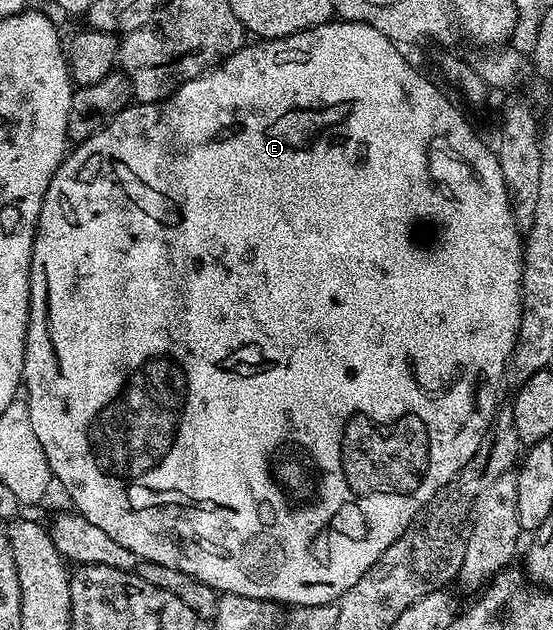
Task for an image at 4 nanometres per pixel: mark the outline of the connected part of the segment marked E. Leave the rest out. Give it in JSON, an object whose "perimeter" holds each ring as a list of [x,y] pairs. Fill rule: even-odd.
{"perimeter":[[[332,18],[332,19],[330,19],[330,20],[328,20],[328,21],[327,21],[327,23],[326,23],[326,24],[318,24],[318,26],[316,26],[316,28],[307,28],[307,29],[306,29],[306,30],[304,30],[304,32],[298,32],[298,33],[297,33],[297,34],[293,34],[293,35],[292,35],[292,36],[286,36],[286,37],[285,37],[285,38],[277,38],[277,39],[276,39],[276,40],[263,40],[263,41],[262,41],[262,42],[251,42],[251,43],[248,43],[248,44],[247,44],[247,45],[246,45],[246,46],[245,46],[245,47],[243,47],[243,48],[242,48],[242,49],[241,49],[241,50],[237,50],[237,54],[233,54],[233,55],[232,55],[232,56],[230,56],[230,58],[229,58],[229,59],[228,59],[228,60],[224,60],[224,61],[223,61],[223,63],[222,63],[222,64],[218,64],[218,65],[217,65],[217,66],[216,66],[216,68],[213,68],[213,69],[211,69],[211,71],[210,71],[210,72],[206,72],[206,73],[205,73],[205,74],[201,74],[201,75],[200,75],[200,76],[198,76],[198,77],[197,77],[197,78],[193,78],[193,79],[192,79],[192,80],[190,80],[190,81],[189,81],[189,82],[185,82],[185,83],[184,83],[184,84],[182,84],[182,86],[180,86],[180,87],[179,87],[179,88],[178,88],[178,90],[177,90],[177,91],[175,91],[175,92],[174,92],[174,94],[172,94],[172,96],[171,96],[171,97],[170,97],[170,98],[169,98],[169,99],[167,99],[167,100],[154,100],[154,102],[152,102],[152,103],[151,103],[151,104],[141,104],[141,103],[138,103],[138,102],[135,102],[135,103],[132,103],[132,104],[131,104],[131,105],[130,105],[130,106],[128,106],[128,107],[126,107],[126,108],[123,108],[123,109],[122,109],[122,110],[121,110],[121,111],[119,111],[119,113],[117,113],[117,115],[116,115],[116,116],[115,116],[115,117],[114,117],[114,118],[112,118],[112,119],[111,119],[111,120],[109,120],[109,121],[107,121],[107,123],[106,123],[106,125],[105,125],[105,127],[104,127],[104,128],[102,128],[102,130],[100,130],[100,132],[94,132],[94,133],[93,133],[93,135],[92,135],[92,136],[91,136],[91,137],[89,137],[89,138],[88,138],[88,139],[87,139],[87,140],[81,140],[81,141],[78,141],[78,143],[76,143],[76,144],[75,144],[75,145],[74,145],[74,147],[72,147],[72,148],[71,148],[71,149],[70,149],[70,151],[68,151],[68,153],[67,153],[67,155],[66,155],[66,156],[64,156],[64,157],[63,157],[63,165],[62,165],[62,166],[61,166],[61,167],[59,167],[59,168],[58,168],[58,170],[56,170],[56,172],[55,172],[55,173],[54,173],[54,174],[53,174],[53,178],[52,178],[52,179],[51,179],[51,181],[50,181],[50,182],[49,182],[49,190],[45,190],[45,198],[44,198],[44,199],[43,199],[43,205],[42,205],[42,206],[41,206],[41,214],[40,214],[40,215],[39,215],[39,224],[38,224],[38,226],[36,226],[36,228],[35,228],[35,241],[34,241],[34,242],[33,242],[33,250],[32,250],[32,251],[31,251],[31,305],[30,305],[30,306],[29,306],[29,326],[28,326],[28,327],[27,327],[27,345],[26,345],[26,346],[25,346],[25,362],[24,362],[24,363],[23,363],[23,383],[22,383],[22,387],[23,387],[23,388],[24,388],[24,389],[25,389],[25,403],[26,403],[26,406],[27,406],[27,409],[28,409],[28,410],[29,410],[29,414],[30,414],[30,415],[31,415],[31,417],[32,417],[32,418],[33,418],[33,430],[34,430],[34,432],[35,432],[35,433],[36,433],[36,434],[37,434],[37,442],[41,442],[41,450],[45,450],[45,458],[46,458],[46,459],[47,459],[47,461],[48,461],[48,462],[49,462],[49,466],[50,466],[50,467],[51,467],[51,475],[52,475],[52,477],[54,477],[54,479],[55,479],[55,480],[56,480],[56,481],[57,481],[57,484],[60,484],[60,486],[61,486],[61,487],[63,487],[63,488],[64,488],[64,490],[65,490],[65,491],[67,491],[67,496],[68,496],[68,498],[69,498],[69,499],[71,499],[71,500],[72,500],[72,502],[73,502],[73,503],[75,503],[75,504],[72,504],[72,505],[73,505],[73,508],[74,508],[74,511],[76,511],[76,512],[78,512],[78,513],[79,513],[79,515],[81,515],[81,516],[84,516],[84,517],[85,517],[85,518],[89,518],[89,522],[93,522],[93,526],[98,526],[98,528],[100,528],[100,529],[101,529],[101,530],[105,530],[105,534],[109,534],[109,538],[113,538],[113,542],[117,542],[117,546],[125,546],[125,550],[133,550],[133,554],[134,554],[134,555],[135,555],[135,556],[136,556],[136,558],[138,558],[138,559],[139,559],[139,560],[148,560],[148,561],[149,561],[149,562],[157,562],[157,563],[158,563],[158,564],[160,564],[160,565],[161,565],[161,566],[169,566],[169,570],[181,570],[181,574],[189,574],[189,575],[190,575],[190,576],[192,576],[192,577],[193,577],[193,578],[197,578],[197,582],[205,582],[205,586],[209,586],[209,587],[210,587],[210,588],[212,588],[212,590],[214,590],[214,591],[215,591],[215,592],[217,592],[217,593],[220,593],[220,594],[222,594],[222,593],[224,593],[224,592],[228,592],[228,593],[229,593],[229,594],[241,594],[241,595],[242,595],[242,596],[244,596],[244,597],[245,597],[245,598],[257,598],[257,599],[258,599],[258,600],[274,600],[274,601],[275,601],[275,603],[276,603],[276,604],[286,604],[286,605],[288,605],[288,606],[290,606],[290,605],[292,605],[292,604],[333,604],[333,603],[336,603],[336,601],[338,601],[338,600],[339,600],[339,599],[340,599],[340,598],[342,598],[342,596],[343,596],[343,595],[344,595],[344,594],[345,594],[345,593],[347,593],[347,591],[349,591],[349,589],[351,589],[351,587],[352,587],[352,586],[354,586],[354,585],[355,585],[355,583],[356,583],[356,582],[357,582],[357,581],[359,581],[359,579],[360,579],[360,578],[362,578],[362,576],[363,576],[363,575],[364,575],[364,574],[365,574],[365,573],[367,573],[367,572],[368,572],[368,570],[369,570],[369,569],[371,569],[371,568],[372,568],[372,567],[373,567],[373,566],[374,566],[374,564],[376,564],[376,563],[377,563],[377,561],[378,561],[378,560],[379,560],[379,559],[380,559],[380,558],[381,558],[381,554],[385,554],[385,550],[389,550],[389,546],[393,546],[393,542],[397,542],[397,538],[401,538],[401,534],[402,534],[402,533],[403,533],[403,531],[404,531],[404,530],[406,530],[406,528],[408,528],[408,527],[409,527],[409,525],[410,525],[410,524],[411,524],[411,523],[412,523],[412,522],[413,522],[413,521],[415,521],[415,518],[416,518],[416,516],[418,516],[418,515],[419,515],[419,513],[420,513],[420,512],[422,512],[422,510],[423,510],[423,507],[424,507],[424,506],[426,506],[426,505],[427,505],[427,504],[428,504],[428,503],[429,503],[429,502],[430,502],[430,501],[431,501],[431,499],[432,499],[432,498],[433,498],[433,497],[435,497],[435,496],[436,496],[436,494],[438,494],[438,492],[439,492],[439,491],[441,491],[441,489],[442,489],[442,488],[443,488],[443,487],[444,487],[444,486],[446,486],[446,484],[448,484],[448,482],[449,482],[449,481],[450,481],[450,480],[454,480],[454,479],[455,479],[455,477],[456,477],[456,476],[458,476],[458,474],[459,474],[459,472],[460,472],[460,471],[461,471],[461,469],[463,469],[463,468],[464,468],[464,467],[465,467],[465,466],[466,466],[466,465],[467,465],[467,463],[468,463],[468,462],[469,462],[469,458],[473,458],[473,454],[477,454],[477,446],[481,446],[481,438],[485,438],[485,434],[486,434],[486,433],[487,433],[487,431],[488,431],[488,430],[489,430],[489,426],[490,426],[490,425],[491,425],[491,420],[492,420],[492,418],[493,418],[493,417],[495,417],[495,413],[496,413],[496,411],[497,411],[497,405],[498,405],[498,404],[499,404],[499,403],[500,403],[500,400],[501,400],[501,397],[499,397],[499,388],[500,388],[500,389],[501,389],[501,385],[502,385],[502,384],[503,384],[503,371],[504,371],[504,370],[505,370],[505,366],[506,366],[506,365],[507,365],[507,360],[508,360],[508,358],[509,358],[509,357],[511,357],[511,351],[512,351],[512,350],[513,350],[513,346],[514,346],[514,345],[515,345],[515,343],[516,343],[516,342],[517,342],[517,334],[518,334],[518,333],[519,333],[519,327],[520,327],[520,326],[521,326],[521,310],[522,310],[522,309],[523,309],[523,250],[524,250],[524,247],[525,247],[525,240],[524,240],[524,237],[523,237],[523,236],[522,236],[522,235],[521,235],[521,233],[520,233],[520,231],[519,231],[519,227],[518,227],[518,226],[517,226],[517,225],[515,225],[515,219],[514,219],[514,218],[513,218],[513,214],[512,214],[512,213],[511,213],[511,203],[510,203],[510,202],[509,202],[509,198],[508,198],[508,197],[507,197],[507,191],[506,191],[506,190],[505,190],[505,178],[501,178],[501,166],[500,166],[500,165],[499,165],[499,158],[498,158],[498,155],[496,155],[496,153],[495,153],[495,152],[494,152],[494,151],[493,151],[493,148],[492,148],[492,145],[491,145],[491,148],[490,148],[490,146],[489,146],[489,145],[487,145],[487,144],[486,144],[486,142],[485,142],[485,141],[483,141],[483,140],[482,140],[482,138],[481,138],[481,137],[479,137],[479,136],[478,136],[478,134],[477,134],[477,133],[475,133],[475,128],[474,128],[474,126],[473,126],[473,125],[471,125],[471,124],[470,124],[470,122],[469,122],[469,121],[467,121],[467,120],[466,120],[466,118],[465,118],[465,117],[463,117],[463,112],[462,112],[462,110],[461,110],[461,109],[459,109],[459,108],[458,108],[458,106],[457,106],[457,105],[455,105],[455,104],[454,104],[454,102],[453,102],[453,101],[451,101],[451,100],[450,100],[450,98],[449,98],[449,97],[447,97],[447,96],[446,96],[446,94],[445,94],[445,93],[443,93],[443,92],[442,92],[442,90],[441,90],[441,89],[439,89],[439,88],[438,88],[438,86],[437,86],[437,85],[435,85],[435,84],[434,84],[434,82],[433,82],[433,81],[431,81],[431,80],[426,80],[426,78],[425,78],[425,77],[423,77],[423,76],[422,76],[422,74],[421,74],[421,73],[419,73],[419,72],[418,72],[418,70],[417,70],[417,69],[415,69],[415,68],[414,68],[414,66],[413,66],[413,65],[411,65],[411,64],[410,64],[410,62],[409,62],[409,61],[407,61],[407,60],[406,60],[406,58],[405,58],[405,57],[403,57],[403,56],[402,56],[402,54],[401,54],[401,53],[399,53],[399,52],[402,52],[402,51],[401,51],[401,48],[400,48],[400,45],[398,45],[398,44],[396,44],[396,43],[395,43],[395,41],[393,41],[393,40],[391,40],[391,39],[390,39],[390,38],[389,38],[389,37],[388,37],[388,36],[386,36],[386,35],[385,35],[385,34],[381,34],[381,30],[373,30],[373,26],[365,26],[365,25],[364,25],[364,24],[362,24],[362,23],[361,23],[361,22],[353,22],[353,21],[352,21],[352,20],[345,20],[345,19],[342,19],[342,18]]]}

